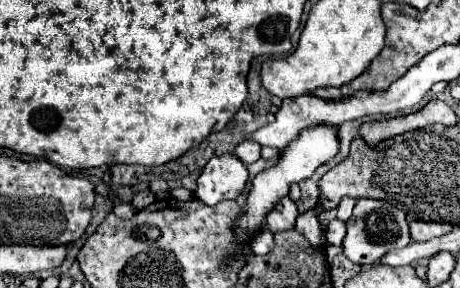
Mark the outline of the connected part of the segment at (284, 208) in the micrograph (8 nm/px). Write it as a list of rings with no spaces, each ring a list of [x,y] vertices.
[[[285,197],[281,199],[281,203],[277,203],[277,207],[273,211],[269,211],[269,219],[267,219],[267,227],[271,233],[277,231],[287,231],[291,227],[295,227],[295,219],[297,219],[297,205]]]

